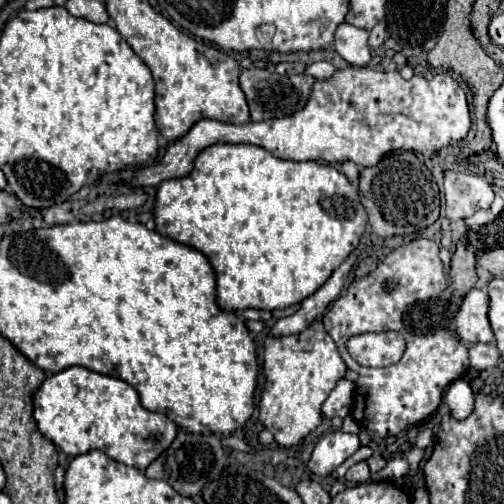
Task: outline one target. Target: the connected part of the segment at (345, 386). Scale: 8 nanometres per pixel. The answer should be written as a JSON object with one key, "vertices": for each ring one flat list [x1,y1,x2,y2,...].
{"vertices":[[342,378,336,388,330,392,330,396,326,398,326,402,322,404,322,416,326,418,334,418,334,416,348,416,350,414,350,406,352,406,352,392,354,392,354,384,348,382,346,378]]}

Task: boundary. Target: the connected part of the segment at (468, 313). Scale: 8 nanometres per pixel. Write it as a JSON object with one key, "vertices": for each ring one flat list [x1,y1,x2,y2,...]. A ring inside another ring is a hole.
{"vertices":[[474,288,464,296,456,314,456,334,472,344,494,340,488,322,488,292,484,288]]}

